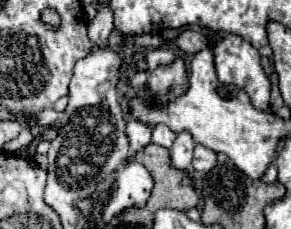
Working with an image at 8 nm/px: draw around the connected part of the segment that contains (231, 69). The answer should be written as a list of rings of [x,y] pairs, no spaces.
[[[225,35],[223,41],[213,47],[213,55],[219,81],[245,89],[253,105],[265,111],[269,107],[269,79],[261,67],[257,49],[237,35]]]

